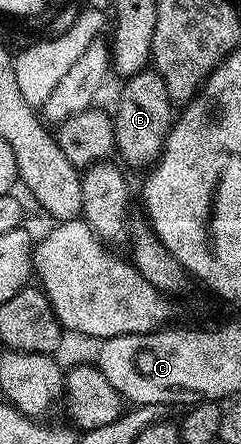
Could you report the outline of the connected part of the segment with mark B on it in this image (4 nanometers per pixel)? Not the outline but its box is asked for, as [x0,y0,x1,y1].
[112,67,176,170]

